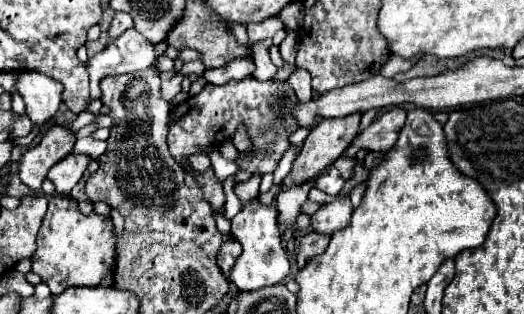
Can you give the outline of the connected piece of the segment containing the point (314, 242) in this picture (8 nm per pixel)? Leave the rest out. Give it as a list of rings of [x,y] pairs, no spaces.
[[[310,232],[310,234],[302,236],[300,248],[298,248],[298,266],[302,268],[306,264],[306,258],[322,254],[326,250],[328,242],[330,242],[330,236],[320,234],[320,232]]]

